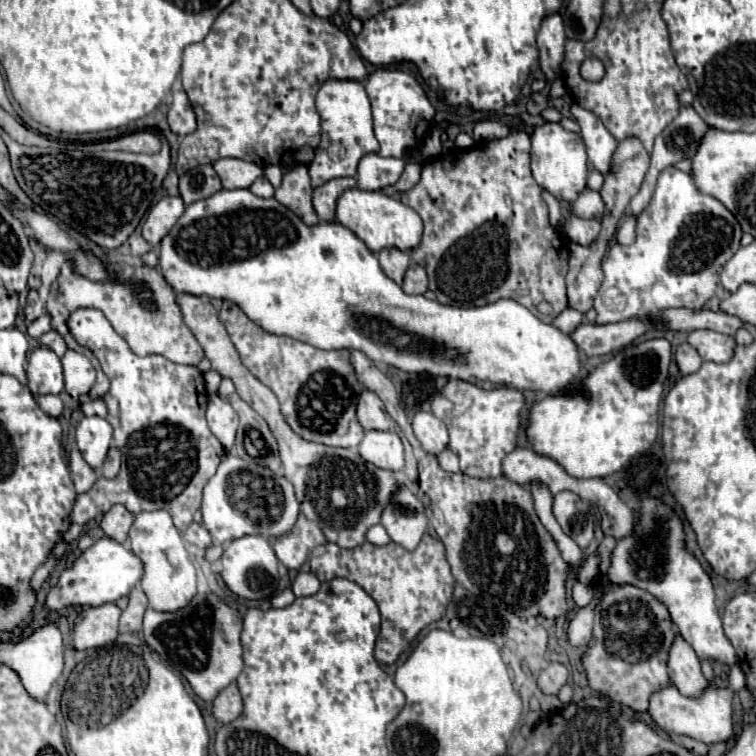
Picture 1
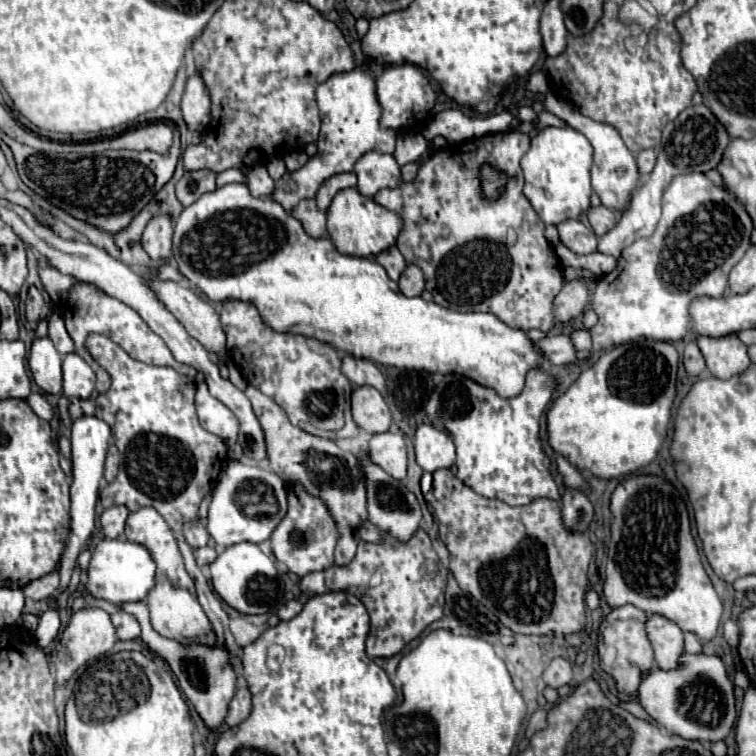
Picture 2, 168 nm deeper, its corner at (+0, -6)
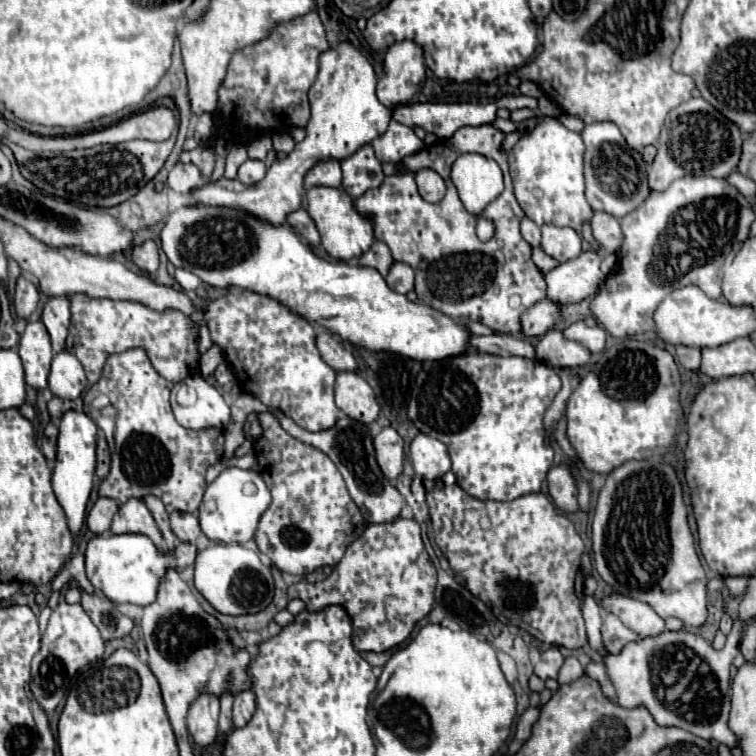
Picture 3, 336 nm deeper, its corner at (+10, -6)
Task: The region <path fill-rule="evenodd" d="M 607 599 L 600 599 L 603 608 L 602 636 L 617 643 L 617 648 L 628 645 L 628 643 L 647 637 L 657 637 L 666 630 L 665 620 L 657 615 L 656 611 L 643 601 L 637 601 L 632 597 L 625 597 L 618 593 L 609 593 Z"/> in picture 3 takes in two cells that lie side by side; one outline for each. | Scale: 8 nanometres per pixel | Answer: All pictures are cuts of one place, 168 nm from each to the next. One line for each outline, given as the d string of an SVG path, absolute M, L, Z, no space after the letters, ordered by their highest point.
M609 593L607 599L600 599L603 613L614 614L622 623L639 635L640 639L657 637L666 630L665 620L643 601Z
M603 613L601 630L603 639L608 641L607 637L609 637L613 643L617 643L617 648L640 640L639 635L631 631L631 629L628 629L628 627L622 623L621 619L614 616L614 614Z

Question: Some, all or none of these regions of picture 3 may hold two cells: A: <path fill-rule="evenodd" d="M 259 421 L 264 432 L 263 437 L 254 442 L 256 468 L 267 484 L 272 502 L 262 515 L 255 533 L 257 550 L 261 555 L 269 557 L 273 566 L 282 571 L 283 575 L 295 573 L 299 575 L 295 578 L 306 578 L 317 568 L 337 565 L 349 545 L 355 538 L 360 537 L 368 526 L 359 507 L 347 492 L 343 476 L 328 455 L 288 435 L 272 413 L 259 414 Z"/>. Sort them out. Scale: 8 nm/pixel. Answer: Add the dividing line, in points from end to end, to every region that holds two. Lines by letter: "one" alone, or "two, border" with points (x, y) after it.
A: one

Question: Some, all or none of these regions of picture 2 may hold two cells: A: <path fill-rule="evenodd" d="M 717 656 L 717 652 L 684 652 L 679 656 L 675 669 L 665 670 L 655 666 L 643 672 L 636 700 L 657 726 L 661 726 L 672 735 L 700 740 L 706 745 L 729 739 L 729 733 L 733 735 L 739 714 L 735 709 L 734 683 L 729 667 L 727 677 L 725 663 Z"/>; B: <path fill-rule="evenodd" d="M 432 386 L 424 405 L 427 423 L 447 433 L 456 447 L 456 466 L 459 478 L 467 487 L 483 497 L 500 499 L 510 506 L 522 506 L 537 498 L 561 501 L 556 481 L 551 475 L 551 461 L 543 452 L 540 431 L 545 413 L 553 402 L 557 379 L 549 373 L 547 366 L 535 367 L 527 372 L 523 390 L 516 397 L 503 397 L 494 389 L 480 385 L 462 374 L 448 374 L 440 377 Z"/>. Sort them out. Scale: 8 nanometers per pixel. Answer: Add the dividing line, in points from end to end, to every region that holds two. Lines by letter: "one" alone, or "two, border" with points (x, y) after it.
A: one
B: one

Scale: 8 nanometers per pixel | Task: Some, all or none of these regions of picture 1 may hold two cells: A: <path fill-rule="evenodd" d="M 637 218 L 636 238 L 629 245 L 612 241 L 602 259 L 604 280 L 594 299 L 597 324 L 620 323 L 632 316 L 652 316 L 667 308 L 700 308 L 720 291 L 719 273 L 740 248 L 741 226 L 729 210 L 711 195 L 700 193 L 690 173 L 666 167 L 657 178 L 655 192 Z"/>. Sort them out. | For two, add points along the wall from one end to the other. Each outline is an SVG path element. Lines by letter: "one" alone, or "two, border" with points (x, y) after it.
A: one

